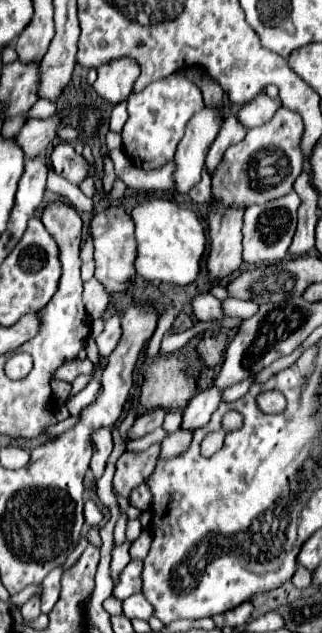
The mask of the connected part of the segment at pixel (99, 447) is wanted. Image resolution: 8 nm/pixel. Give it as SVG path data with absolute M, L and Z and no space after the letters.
M99 429L93 435L93 459L91 459L91 471L95 481L101 479L101 475L105 473L105 465L107 459L113 451L113 437L111 437L111 429Z

